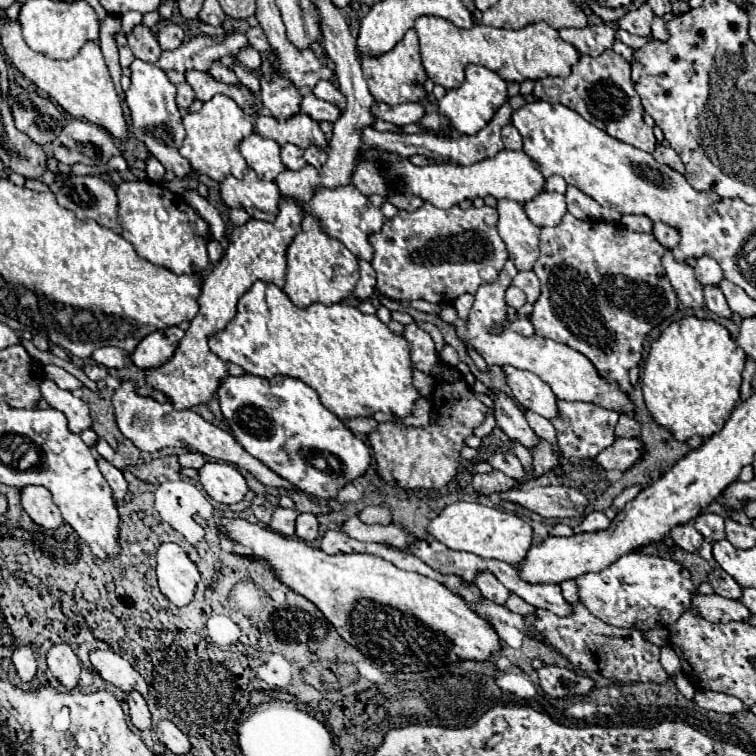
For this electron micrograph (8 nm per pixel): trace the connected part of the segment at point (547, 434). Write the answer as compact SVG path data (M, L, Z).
M528 408L524 410L524 416L526 416L526 420L528 420L528 424L532 426L534 432L536 432L539 437L548 441L555 450L555 453L560 457L560 459L563 459L557 445L556 432L552 422L548 422L546 418L542 418L540 414L534 414L534 412L530 412Z

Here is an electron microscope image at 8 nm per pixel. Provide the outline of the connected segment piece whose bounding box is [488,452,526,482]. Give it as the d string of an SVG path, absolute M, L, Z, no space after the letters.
M496 452L488 462L492 464L492 468L494 468L494 470L504 472L506 476L514 478L516 482L520 482L520 480L526 476L526 472L524 472L524 468L522 468L520 460L518 460L512 452L508 452L508 454L504 454L504 452Z

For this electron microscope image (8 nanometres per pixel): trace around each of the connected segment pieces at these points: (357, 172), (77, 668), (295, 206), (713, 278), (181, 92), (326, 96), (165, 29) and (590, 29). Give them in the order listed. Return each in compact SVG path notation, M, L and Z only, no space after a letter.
M366 148L360 150L360 160L356 162L352 170L352 184L364 194L380 194L388 196L390 192L402 192L406 196L420 196L424 202L434 204L436 208L452 208L454 204L460 204L462 200L474 200L494 196L494 198L508 198L520 204L526 204L528 200L542 194L546 178L540 172L538 164L526 156L522 150L500 150L494 158L482 160L472 166L460 166L460 164L444 164L444 162L430 162L426 166L414 166L408 158L402 158L398 154Z
M56 644L48 650L46 656L48 668L54 674L54 678L66 686L68 690L74 690L78 686L78 678L82 672L82 666L76 658L76 654L72 652L72 648L68 644Z
M286 196L280 202L280 212L274 222L264 220L248 220L244 226L236 226L230 234L230 244L226 254L216 264L216 268L208 274L202 286L202 294L198 298L200 310L190 322L184 338L180 340L176 352L168 362L158 368L146 370L146 382L156 390L164 392L176 410L186 410L198 404L206 404L220 386L220 380L228 376L226 364L210 352L208 336L226 328L226 324L236 316L236 304L240 296L256 282L272 282L276 286L284 286L286 278L286 250L294 236L300 232L302 222L302 206L298 200Z
M710 256L698 258L694 272L696 272L696 278L698 278L704 286L720 286L720 280L722 280L720 264L716 264L716 260L712 260Z
M188 82L178 84L178 94L176 94L178 108L188 108L194 98L196 98L196 94L194 94L194 90L192 90L192 86Z
M320 80L320 82L312 88L312 94L314 94L316 98L322 98L322 100L338 106L338 110L344 112L344 94L342 94L332 82Z
M164 24L160 30L158 30L158 44L162 50L176 50L180 44L182 44L182 38L184 38L184 32L178 24Z
M586 26L586 28L564 28L560 30L560 38L578 48L580 54L599 56L604 50L611 49L616 31L610 26Z

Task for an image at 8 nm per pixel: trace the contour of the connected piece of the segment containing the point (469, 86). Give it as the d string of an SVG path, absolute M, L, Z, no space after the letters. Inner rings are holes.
M470 64L466 68L466 80L460 88L454 88L454 90L448 90L446 96L438 102L438 110L440 114L444 114L452 126L452 130L460 132L460 134L476 134L480 132L490 120L492 116L496 114L496 110L506 104L508 100L508 94L506 94L506 82L496 76L496 72L484 68L484 66L474 66Z

